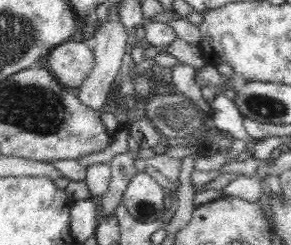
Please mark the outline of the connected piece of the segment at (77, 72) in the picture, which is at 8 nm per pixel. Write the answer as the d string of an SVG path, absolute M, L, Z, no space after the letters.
M67 40L48 53L47 67L65 88L79 88L94 68L94 55L87 42Z

